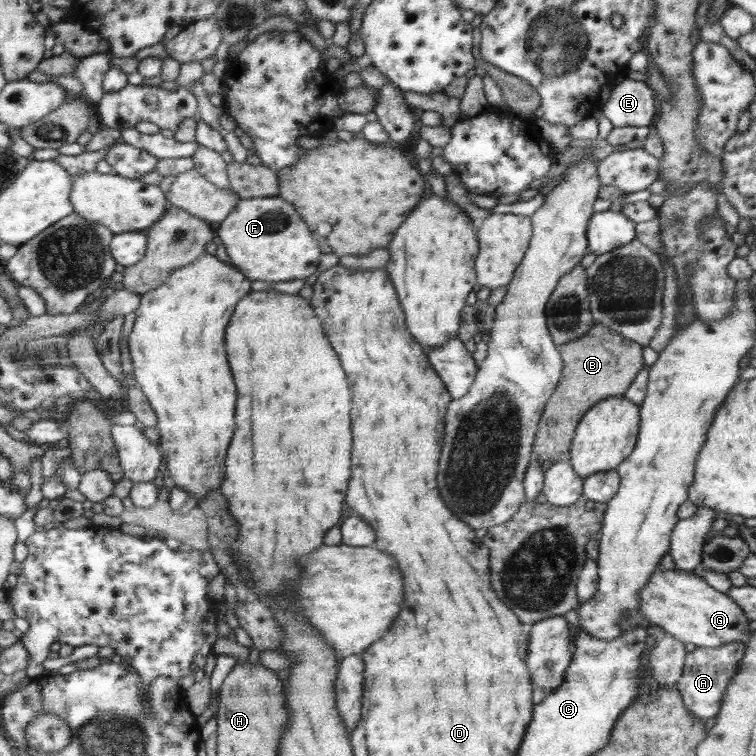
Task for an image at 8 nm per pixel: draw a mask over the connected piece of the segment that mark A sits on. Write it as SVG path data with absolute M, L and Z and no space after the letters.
M741 642L724 644L723 647L706 648L697 647L694 651L687 652L684 661L682 676L674 688L678 689L683 697L683 704L691 716L705 721L718 715L722 699L726 695L728 681L738 671L738 665L747 652L747 646Z

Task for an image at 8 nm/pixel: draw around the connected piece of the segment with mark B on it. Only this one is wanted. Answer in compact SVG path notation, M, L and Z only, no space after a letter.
M595 323L592 330L588 331L588 336L582 336L572 344L559 345L558 349L563 357L563 376L543 411L535 436L533 456L538 457L540 462L556 462L562 454L570 452L580 419L596 403L623 395L635 376L644 369L640 343L628 340L600 323Z

